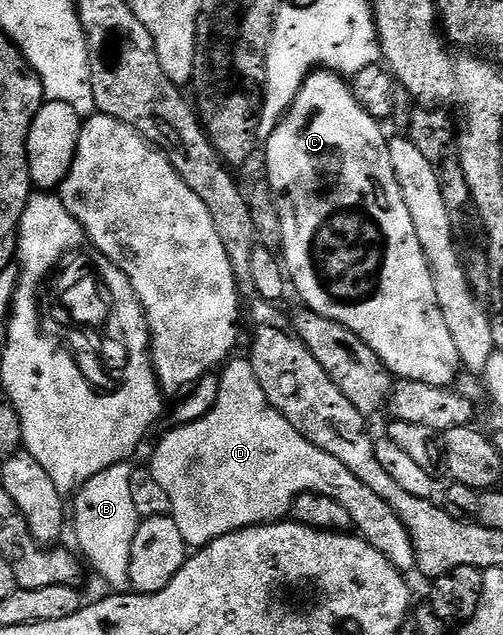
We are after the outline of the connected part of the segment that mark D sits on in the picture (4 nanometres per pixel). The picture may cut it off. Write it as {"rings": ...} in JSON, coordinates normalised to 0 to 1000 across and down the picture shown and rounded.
{"rings":[[[465,561],[447,572],[433,598],[429,636],[398,661],[348,669],[314,696],[306,717],[298,721],[294,739],[298,748],[326,769],[338,789],[336,814],[350,819],[350,831],[358,831],[358,844],[374,858],[404,861],[437,844],[453,844],[471,835],[495,828],[535,828],[541,822],[559,822],[571,814],[588,787],[588,781],[628,775],[644,781],[660,781],[684,800],[692,800],[692,813],[704,820],[702,833],[726,847],[748,869],[767,877],[789,898],[815,901],[825,896],[823,858],[803,831],[803,825],[787,813],[740,769],[716,762],[676,724],[652,718],[628,699],[604,693],[541,636],[525,624],[525,611],[517,611],[517,598],[509,598],[509,586],[501,586],[501,573],[487,562]]]}

